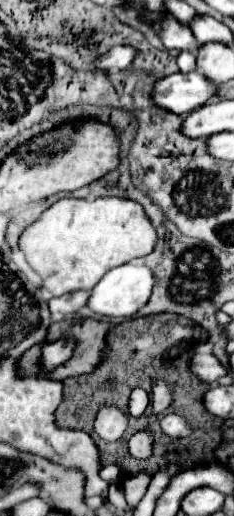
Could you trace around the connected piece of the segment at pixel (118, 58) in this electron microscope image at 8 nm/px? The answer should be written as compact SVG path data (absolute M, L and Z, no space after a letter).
M115 46L95 60L95 68L99 68L99 70L125 70L131 66L135 56L137 56L137 48Z

